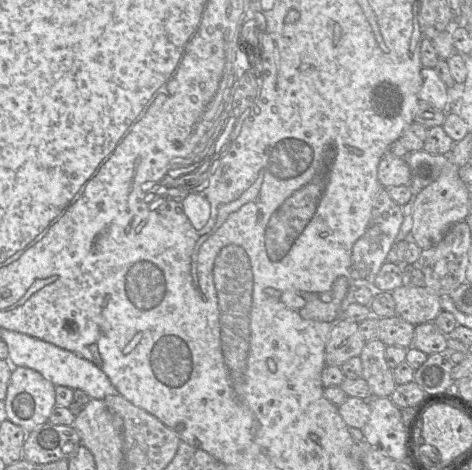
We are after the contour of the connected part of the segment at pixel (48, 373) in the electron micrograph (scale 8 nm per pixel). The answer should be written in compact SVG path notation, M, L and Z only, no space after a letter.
M2 329L2 340L8 346L8 360L13 367L33 369L55 386L66 386L73 390L80 389L92 399L103 400L106 396L116 393L110 379L98 366L69 350L9 329Z

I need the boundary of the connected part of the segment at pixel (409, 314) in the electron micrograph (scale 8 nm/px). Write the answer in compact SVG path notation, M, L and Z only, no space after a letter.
M400 286L389 292L395 300L396 315L413 325L433 322L443 311L441 296L426 286Z

